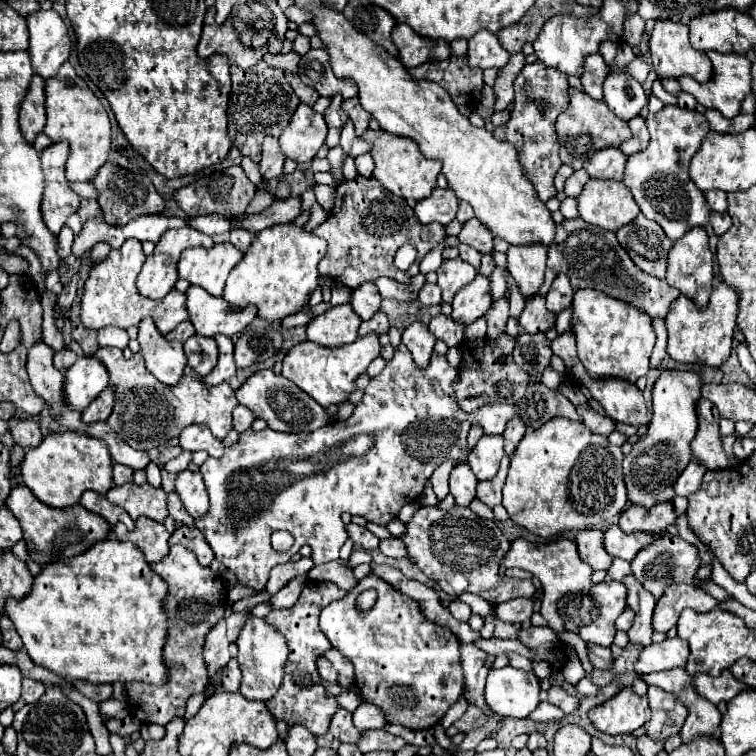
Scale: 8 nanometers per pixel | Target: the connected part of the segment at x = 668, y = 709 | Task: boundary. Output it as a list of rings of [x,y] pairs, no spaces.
[[[648,686],[646,696],[652,708],[652,718],[646,722],[646,734],[654,740],[676,736],[688,716],[688,708],[678,700],[678,696],[664,692],[658,686]]]

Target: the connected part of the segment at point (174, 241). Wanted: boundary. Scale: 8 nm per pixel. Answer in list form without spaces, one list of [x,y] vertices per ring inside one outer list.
[[[190,226],[178,228],[178,230],[166,230],[156,244],[154,252],[146,258],[138,278],[136,278],[136,288],[142,296],[160,300],[164,298],[176,284],[178,272],[176,272],[176,262],[180,254],[186,248],[192,246],[202,246],[202,248],[212,248],[214,240]]]

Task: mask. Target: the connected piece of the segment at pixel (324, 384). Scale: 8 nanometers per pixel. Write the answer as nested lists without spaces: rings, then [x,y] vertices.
[[[370,334],[370,338],[358,338],[352,344],[338,346],[338,348],[326,348],[312,342],[300,342],[292,346],[284,358],[282,376],[292,380],[298,388],[302,388],[308,396],[312,396],[320,406],[328,408],[330,404],[342,404],[348,400],[348,396],[356,390],[356,378],[366,372],[368,364],[380,356],[380,342],[376,334]]]

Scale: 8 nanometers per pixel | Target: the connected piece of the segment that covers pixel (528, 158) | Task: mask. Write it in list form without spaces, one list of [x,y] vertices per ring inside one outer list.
[[[542,62],[526,64],[518,78],[514,80],[514,110],[510,120],[504,126],[498,126],[494,130],[494,136],[498,140],[510,142],[516,146],[522,168],[528,176],[528,180],[534,184],[538,198],[542,202],[550,200],[556,196],[554,188],[554,176],[558,168],[562,166],[562,160],[558,158],[558,140],[554,132],[556,118],[568,108],[570,96],[568,96],[568,76],[562,74],[560,70],[548,68]]]

